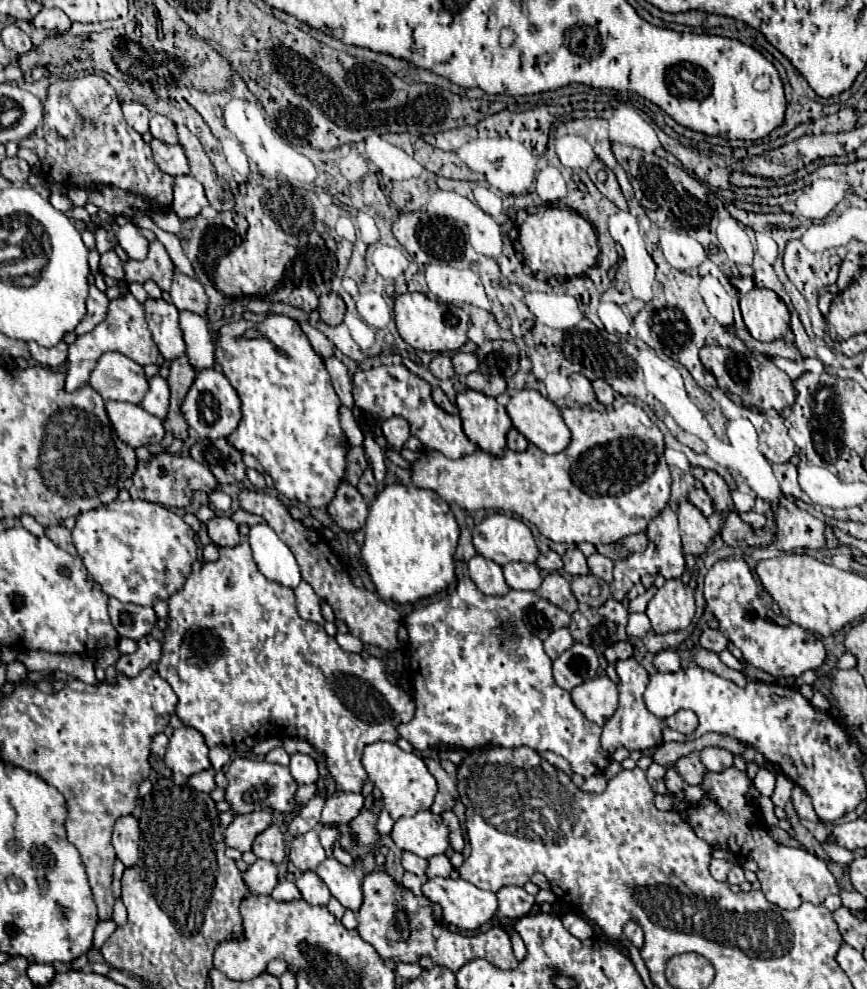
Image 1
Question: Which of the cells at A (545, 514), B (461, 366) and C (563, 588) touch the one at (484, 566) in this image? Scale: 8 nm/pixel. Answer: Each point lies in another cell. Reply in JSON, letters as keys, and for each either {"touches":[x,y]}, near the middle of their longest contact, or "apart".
{"A":"apart","B":"apart","C":"apart"}

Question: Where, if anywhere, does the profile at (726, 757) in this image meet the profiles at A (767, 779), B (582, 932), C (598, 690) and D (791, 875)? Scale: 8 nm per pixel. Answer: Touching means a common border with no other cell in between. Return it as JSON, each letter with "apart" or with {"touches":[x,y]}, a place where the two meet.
{"A":"apart","B":"apart","C":"apart","D":{"touches":[721,770]}}

